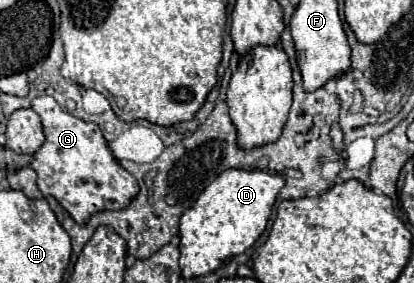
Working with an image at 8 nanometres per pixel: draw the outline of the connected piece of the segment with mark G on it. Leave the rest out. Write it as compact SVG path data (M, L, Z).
M38 95L32 109L42 117L44 145L34 153L32 169L38 173L38 189L44 197L52 195L74 217L76 223L86 223L88 217L104 209L124 209L138 193L136 179L124 171L108 149L106 139L96 123L86 123L66 111L50 95Z

